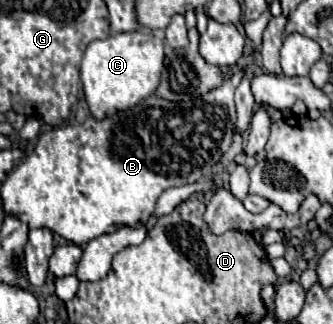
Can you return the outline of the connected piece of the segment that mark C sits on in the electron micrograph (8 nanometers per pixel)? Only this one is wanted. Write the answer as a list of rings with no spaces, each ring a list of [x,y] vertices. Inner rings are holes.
[[[144,29],[116,33],[110,35],[108,39],[92,41],[84,51],[80,67],[84,97],[90,107],[90,113],[96,119],[104,119],[118,111],[138,105],[142,99],[156,91],[162,67],[164,67],[164,41]]]

